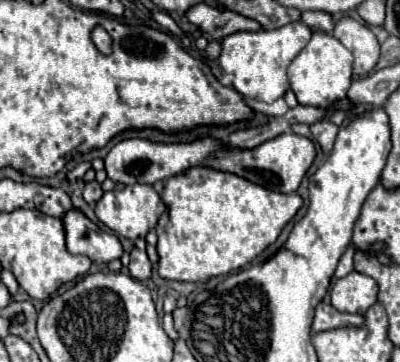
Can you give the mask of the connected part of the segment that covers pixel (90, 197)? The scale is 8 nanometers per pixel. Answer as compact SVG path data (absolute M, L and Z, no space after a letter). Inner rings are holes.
M98 181L86 183L86 187L84 187L84 201L86 201L88 205L96 205L102 195L104 195L104 191L102 191L102 187L100 187Z

